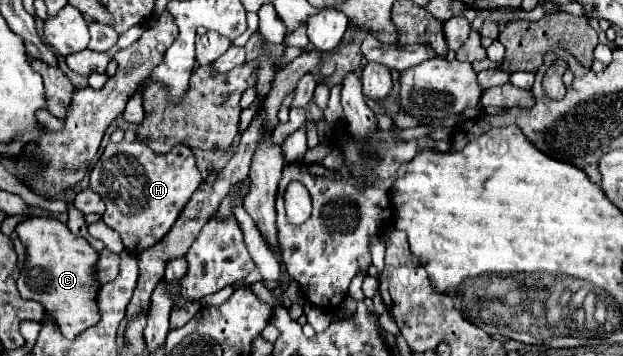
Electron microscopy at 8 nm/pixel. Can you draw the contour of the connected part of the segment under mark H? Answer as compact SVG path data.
M123 140L121 144L109 142L105 152L101 154L101 158L97 160L97 164L91 170L91 188L97 194L101 194L103 202L107 204L103 222L109 228L113 228L115 232L119 232L119 236L129 252L141 252L141 250L147 250L149 246L153 246L155 242L159 242L169 232L169 228L175 224L181 210L189 202L191 194L199 188L201 180L203 178L195 166L195 156L193 156L191 148L185 144L173 146L173 150L169 154L155 154L149 146L143 146L143 142L139 142L139 140L133 140L133 142Z

